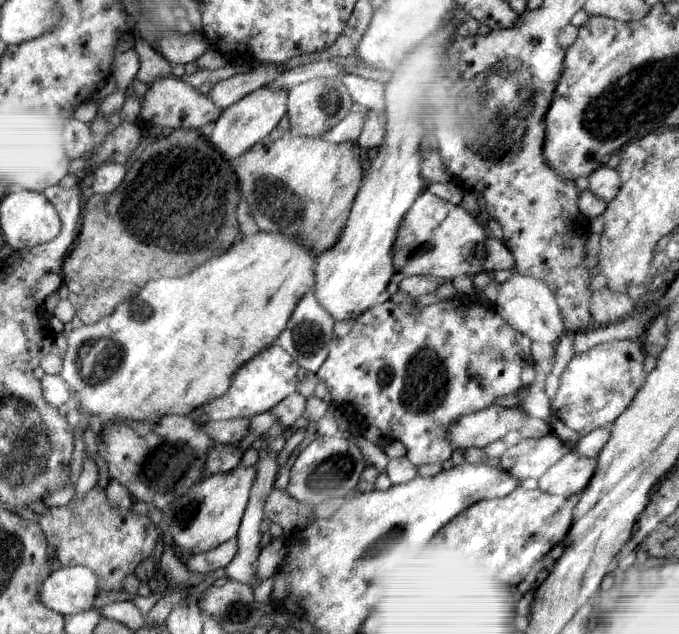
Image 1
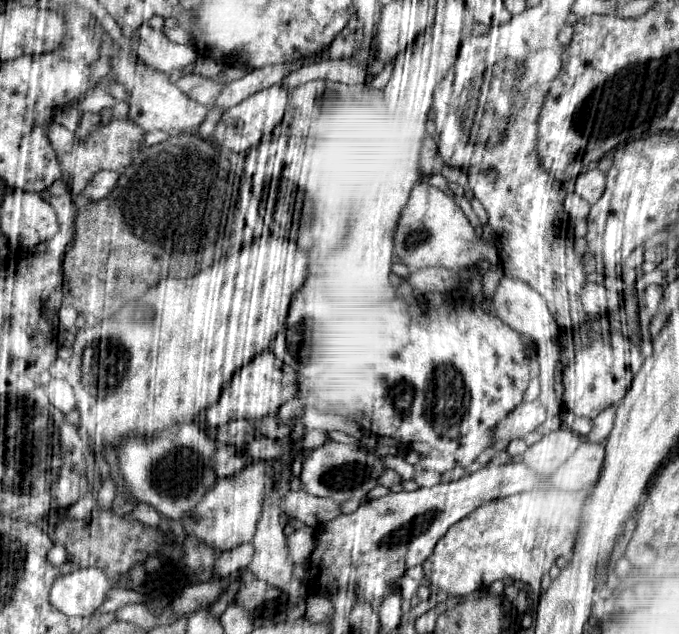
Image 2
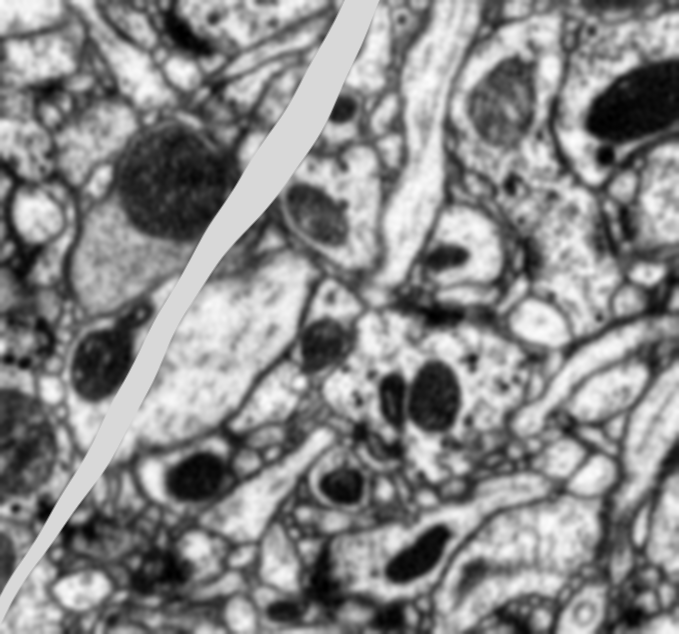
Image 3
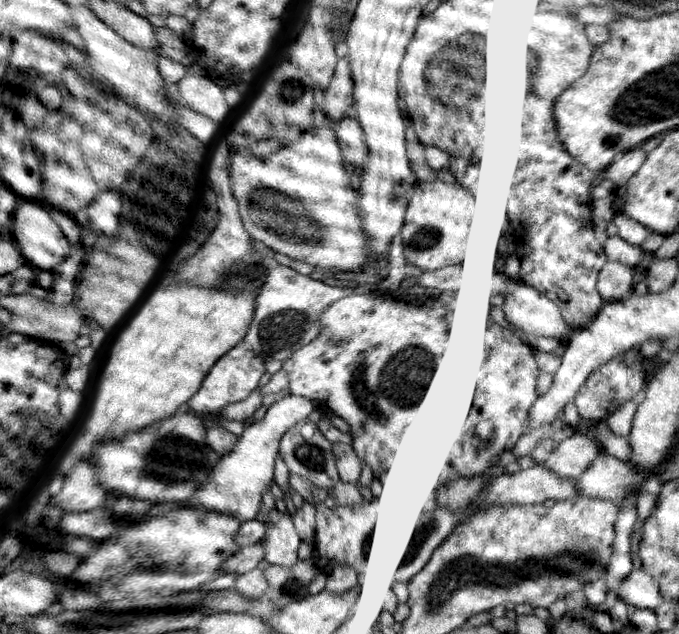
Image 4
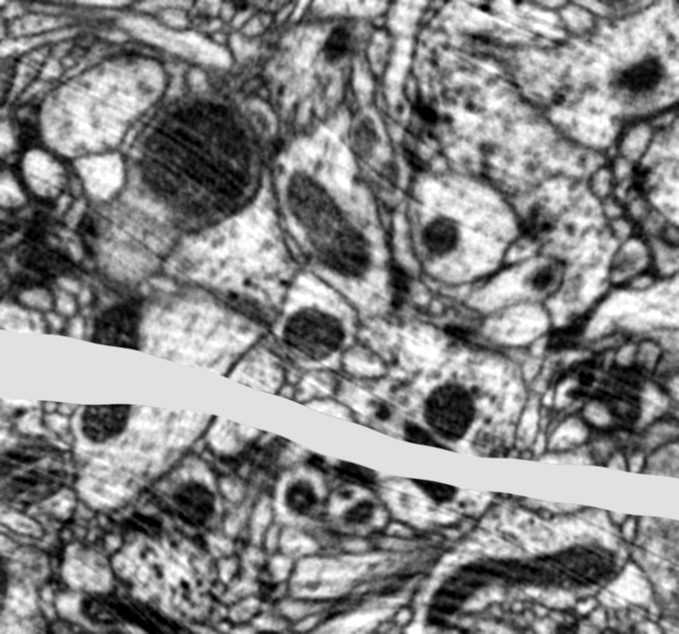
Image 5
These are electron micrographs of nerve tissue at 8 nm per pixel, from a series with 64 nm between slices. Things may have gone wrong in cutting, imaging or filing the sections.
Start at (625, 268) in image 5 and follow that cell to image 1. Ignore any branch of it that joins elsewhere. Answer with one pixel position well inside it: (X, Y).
(606, 307)

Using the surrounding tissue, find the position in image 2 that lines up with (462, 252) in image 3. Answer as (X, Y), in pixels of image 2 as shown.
(435, 228)

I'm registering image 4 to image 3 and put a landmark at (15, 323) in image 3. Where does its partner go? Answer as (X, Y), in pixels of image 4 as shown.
(34, 342)

